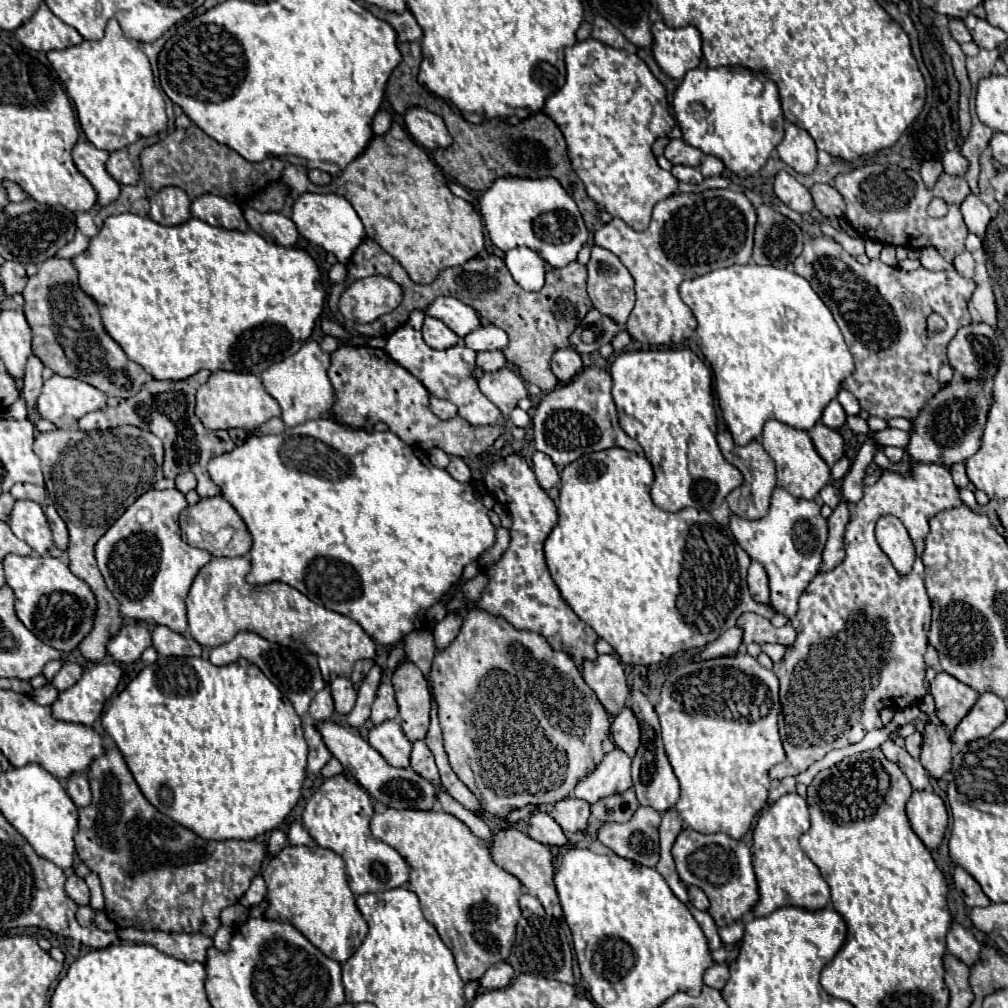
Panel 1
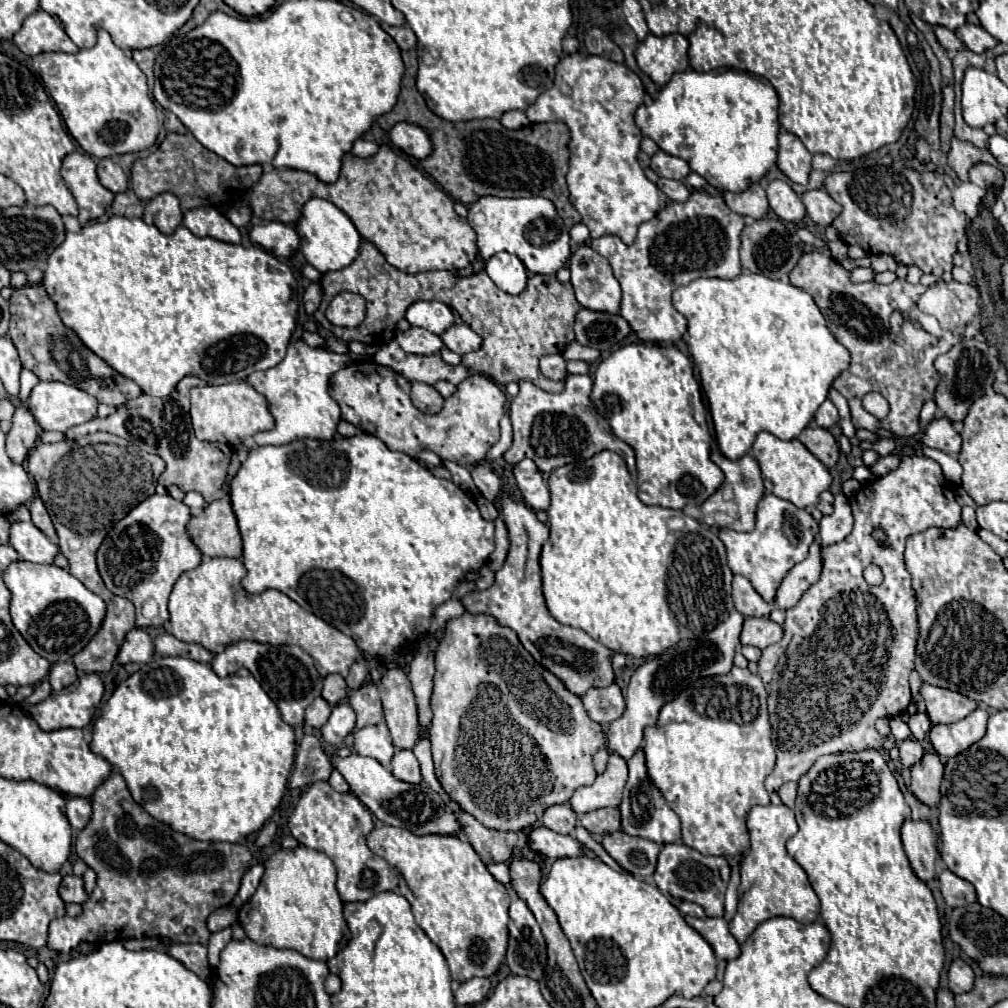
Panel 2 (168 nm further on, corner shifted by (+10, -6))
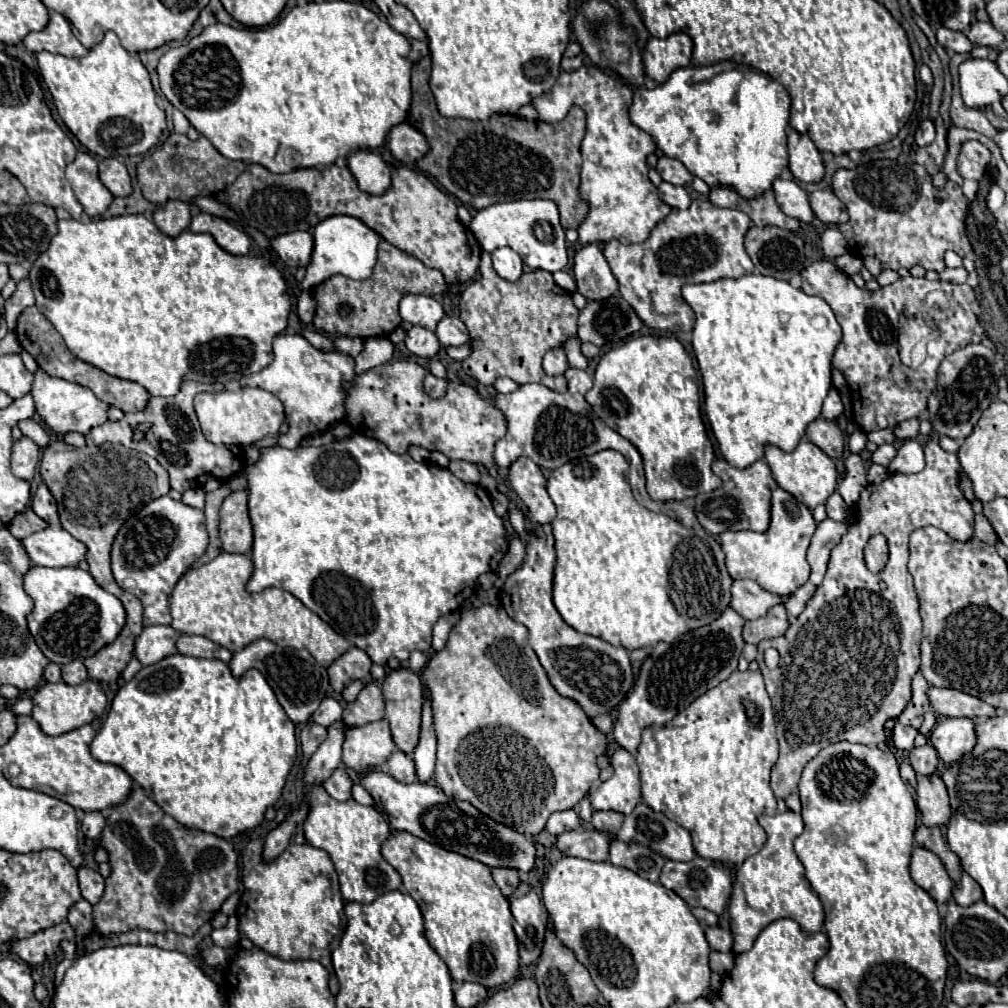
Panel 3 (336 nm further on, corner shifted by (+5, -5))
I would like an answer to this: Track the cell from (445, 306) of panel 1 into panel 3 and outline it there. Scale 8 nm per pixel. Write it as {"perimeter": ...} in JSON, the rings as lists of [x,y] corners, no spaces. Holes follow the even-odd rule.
{"perimeter":[[[405,295],[399,303],[399,313],[403,321],[409,321],[411,325],[427,327],[431,331],[437,329],[437,323],[445,317],[443,305],[435,301],[429,295]]]}

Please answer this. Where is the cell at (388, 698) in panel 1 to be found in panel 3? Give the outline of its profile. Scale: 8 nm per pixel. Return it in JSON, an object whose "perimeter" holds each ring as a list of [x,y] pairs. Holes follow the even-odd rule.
{"perimeter":[[[369,683],[363,687],[363,691],[357,695],[355,701],[345,705],[343,721],[349,727],[363,727],[373,721],[381,721],[385,717],[385,701],[379,685]]]}

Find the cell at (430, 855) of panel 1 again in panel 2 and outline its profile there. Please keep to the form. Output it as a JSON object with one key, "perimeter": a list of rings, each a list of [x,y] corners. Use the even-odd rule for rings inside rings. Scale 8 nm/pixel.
{"perimeter":[[[380,826],[368,834],[368,848],[384,858],[400,876],[398,890],[410,902],[416,924],[424,930],[424,934],[442,950],[452,980],[466,982],[474,976],[490,978],[498,972],[506,948],[508,948],[508,908],[510,908],[510,892],[488,872],[486,864],[474,852],[474,848],[458,838],[458,836],[414,836],[404,828]]]}

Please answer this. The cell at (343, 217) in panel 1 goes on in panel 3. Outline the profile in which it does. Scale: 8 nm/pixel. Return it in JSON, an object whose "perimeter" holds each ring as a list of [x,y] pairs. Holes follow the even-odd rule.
{"perimeter":[[[331,215],[319,221],[313,229],[313,253],[303,279],[305,289],[313,289],[333,275],[345,275],[349,279],[367,279],[377,261],[377,245],[381,237],[369,229],[363,221],[349,215]]]}

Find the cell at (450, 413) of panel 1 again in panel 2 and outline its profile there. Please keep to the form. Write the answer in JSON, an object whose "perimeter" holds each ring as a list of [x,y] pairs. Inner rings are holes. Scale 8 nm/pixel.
{"perimeter":[[[412,382],[412,402],[422,412],[438,412],[444,404],[444,398],[438,394],[438,390],[424,382]]]}

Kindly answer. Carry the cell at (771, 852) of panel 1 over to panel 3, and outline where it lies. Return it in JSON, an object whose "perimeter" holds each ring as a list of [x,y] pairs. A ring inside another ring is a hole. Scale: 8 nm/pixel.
{"perimeter":[[[789,809],[785,813],[761,815],[759,825],[767,833],[767,843],[757,855],[749,857],[737,871],[737,883],[733,885],[733,895],[729,903],[735,953],[749,951],[759,931],[775,919],[781,919],[781,917],[795,919],[805,931],[813,933],[813,931],[821,931],[823,917],[825,917],[823,905],[805,877],[805,867],[793,851],[793,841],[803,831],[801,815]]]}

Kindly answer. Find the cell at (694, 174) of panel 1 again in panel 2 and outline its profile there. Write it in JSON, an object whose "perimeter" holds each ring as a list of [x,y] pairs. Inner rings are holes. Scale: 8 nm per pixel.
{"perimeter":[[[660,178],[656,184],[658,184],[658,188],[660,188],[670,200],[674,200],[674,202],[686,202],[688,196],[690,196],[690,190],[688,190],[682,182],[678,182],[678,180]]]}

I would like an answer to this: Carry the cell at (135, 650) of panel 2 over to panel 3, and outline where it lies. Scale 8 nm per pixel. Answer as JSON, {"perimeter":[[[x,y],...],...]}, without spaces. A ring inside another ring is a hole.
{"perimeter":[[[145,627],[143,633],[135,641],[135,657],[141,665],[153,665],[161,659],[175,655],[175,641],[179,633],[173,627]]]}

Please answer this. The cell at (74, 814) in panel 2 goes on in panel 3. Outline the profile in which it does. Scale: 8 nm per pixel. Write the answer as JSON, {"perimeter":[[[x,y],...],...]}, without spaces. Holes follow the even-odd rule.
{"perimeter":[[[87,811],[87,813],[83,813],[81,831],[85,833],[85,837],[97,839],[101,835],[103,825],[105,825],[105,815],[101,811]]]}

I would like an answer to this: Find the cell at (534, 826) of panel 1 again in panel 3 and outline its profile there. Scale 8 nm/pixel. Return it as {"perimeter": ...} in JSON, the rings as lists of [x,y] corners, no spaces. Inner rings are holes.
{"perimeter":[[[565,831],[555,839],[555,849],[559,849],[563,855],[581,857],[589,861],[605,861],[609,851],[609,841],[599,831]]]}

